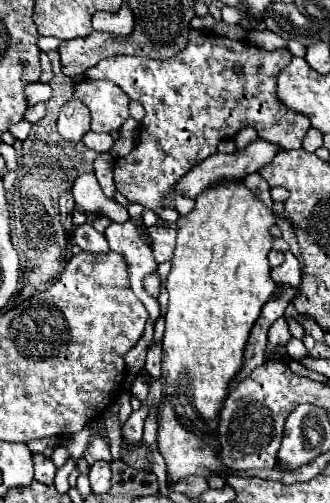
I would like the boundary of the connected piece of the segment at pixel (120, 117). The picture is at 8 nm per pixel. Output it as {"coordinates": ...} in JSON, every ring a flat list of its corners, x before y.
{"coordinates":[[85,79,75,85,75,97,89,107,91,131,95,133,117,131,129,117,127,93,109,81]]}

